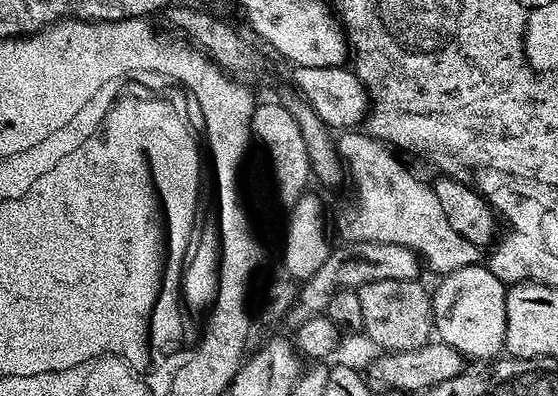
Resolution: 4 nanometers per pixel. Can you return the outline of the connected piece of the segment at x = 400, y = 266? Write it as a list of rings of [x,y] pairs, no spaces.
[[[355,240],[349,242],[350,245],[346,247],[336,246],[329,252],[325,264],[321,269],[318,269],[311,278],[303,280],[302,286],[297,293],[296,303],[293,304],[286,318],[287,325],[289,324],[292,329],[295,329],[313,318],[316,315],[323,314],[332,300],[332,296],[339,290],[355,290],[363,284],[373,283],[380,280],[398,280],[401,283],[415,282],[419,277],[420,267],[422,271],[421,260],[415,251],[406,249],[405,246],[390,245],[389,243],[378,242],[362,242]]]

